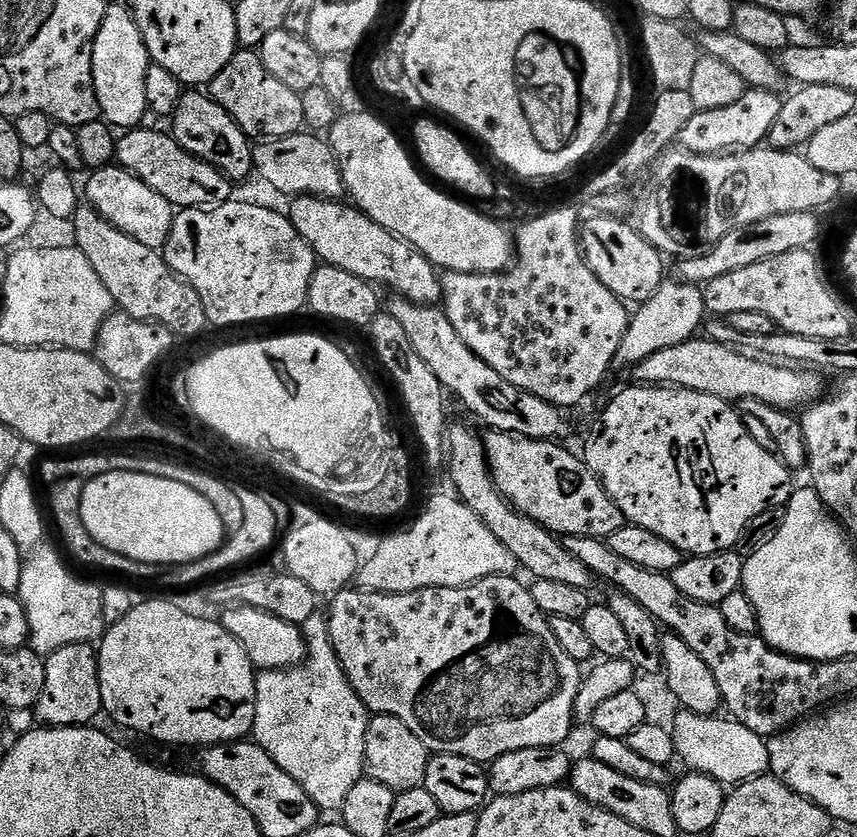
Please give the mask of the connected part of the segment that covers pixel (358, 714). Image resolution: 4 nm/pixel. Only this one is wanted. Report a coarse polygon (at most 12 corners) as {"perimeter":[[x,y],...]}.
{"perimeter":[[330,642],[257,675],[260,744],[321,813],[365,779],[370,713]]}

